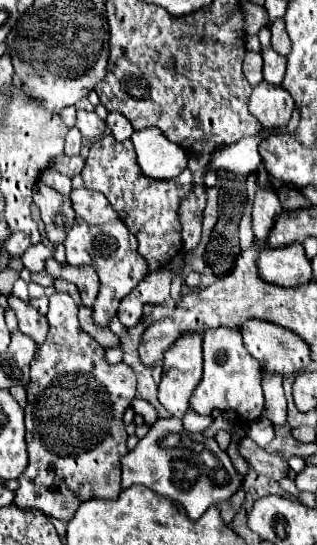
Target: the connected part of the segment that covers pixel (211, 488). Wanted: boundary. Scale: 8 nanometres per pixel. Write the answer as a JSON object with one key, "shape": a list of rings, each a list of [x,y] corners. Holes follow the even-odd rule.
{"shape":[[[169,417],[159,419],[157,427],[137,443],[137,447],[123,457],[123,487],[135,483],[149,487],[159,495],[167,495],[183,503],[191,519],[199,519],[205,509],[217,505],[231,495],[235,495],[243,485],[243,475],[237,473],[229,455],[219,449],[215,439],[207,439],[201,433],[185,433],[181,419]],[[189,449],[191,449],[191,469],[189,469]]]}

